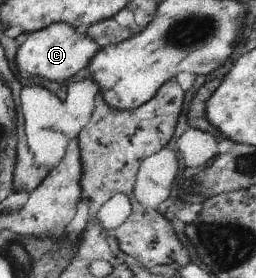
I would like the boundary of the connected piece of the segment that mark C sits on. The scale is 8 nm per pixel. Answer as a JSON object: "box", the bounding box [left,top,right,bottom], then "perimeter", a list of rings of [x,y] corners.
{"box":[16,23,102,82],"perimeter":[[[56,23],[28,37],[28,41],[18,49],[16,61],[18,61],[18,69],[22,73],[28,73],[30,79],[42,77],[50,81],[64,82],[74,77],[78,71],[90,67],[92,59],[101,49],[102,47],[86,31],[78,31],[68,23]]]}

